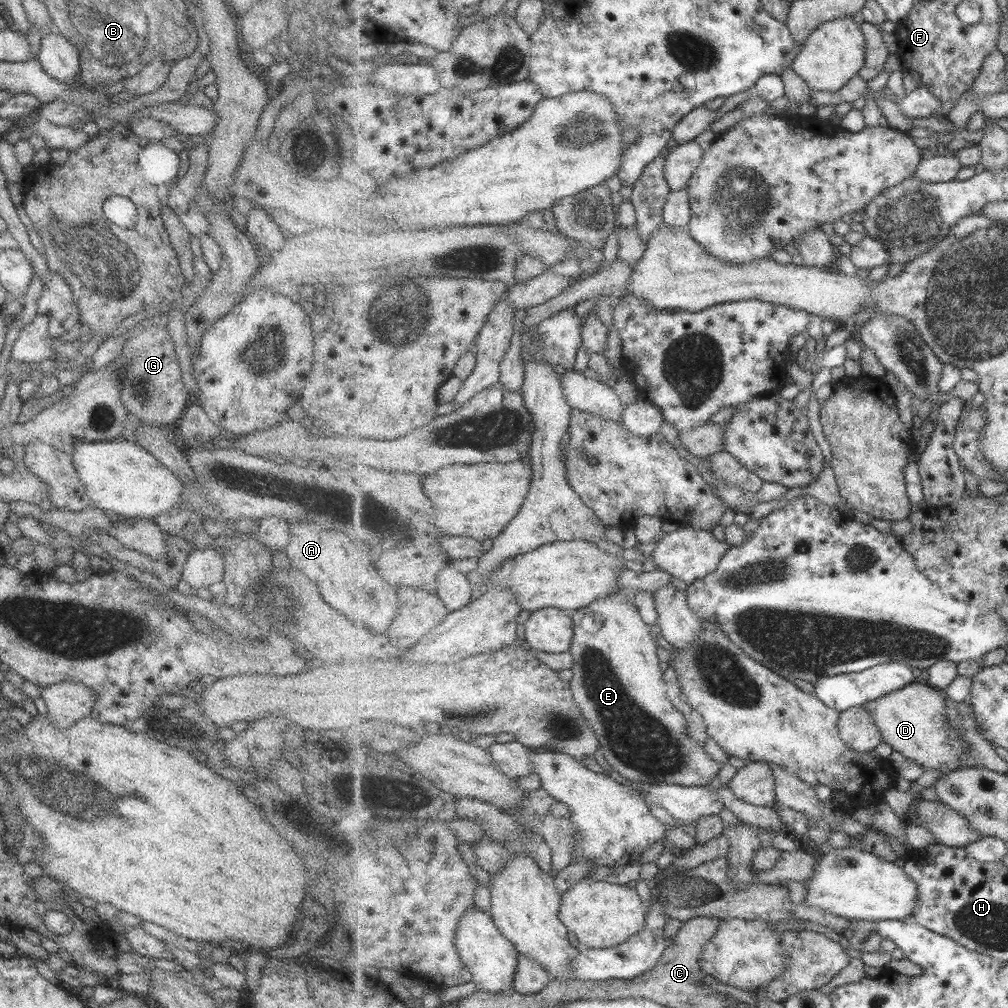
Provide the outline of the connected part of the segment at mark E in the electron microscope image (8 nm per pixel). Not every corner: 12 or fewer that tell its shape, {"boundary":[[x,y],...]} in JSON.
{"boundary":[[618,591],[573,616],[572,693],[615,775],[716,784]]}

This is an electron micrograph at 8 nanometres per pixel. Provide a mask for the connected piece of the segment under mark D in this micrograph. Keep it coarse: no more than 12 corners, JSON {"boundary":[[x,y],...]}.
{"boundary":[[916,681],[862,705],[884,743],[940,777],[971,748],[939,689]]}

